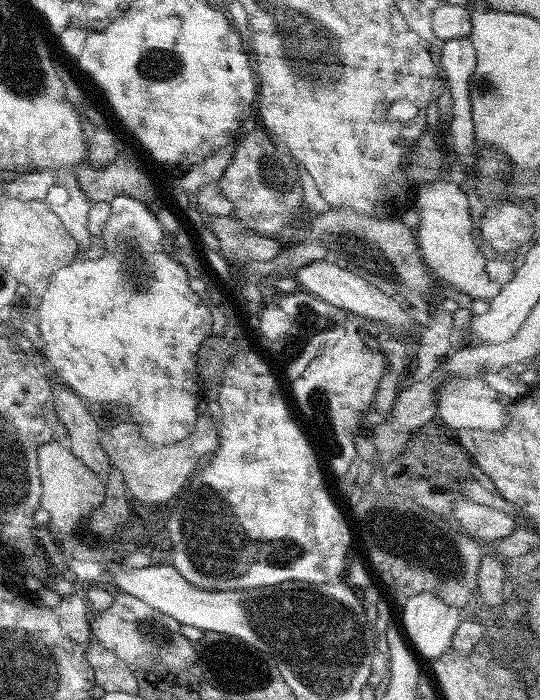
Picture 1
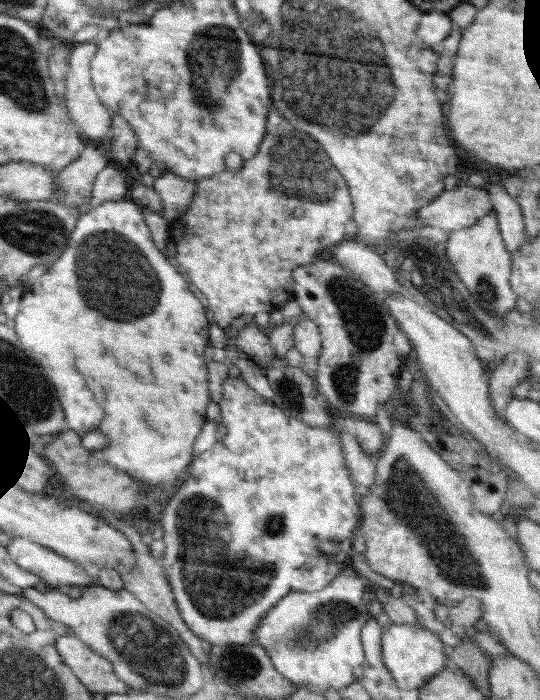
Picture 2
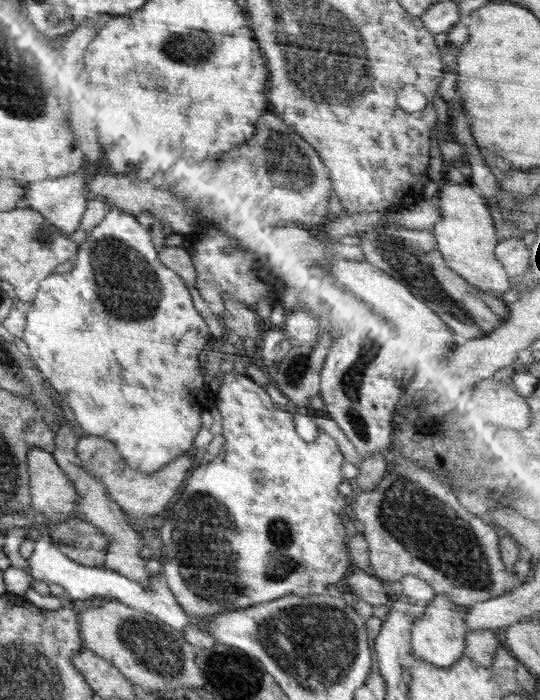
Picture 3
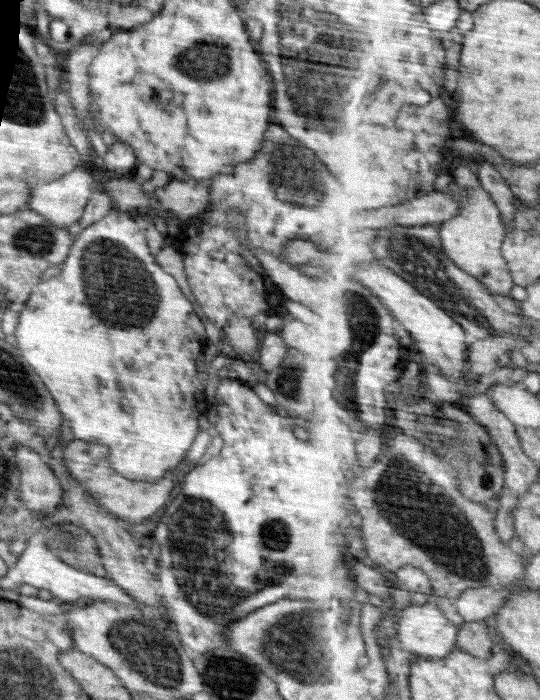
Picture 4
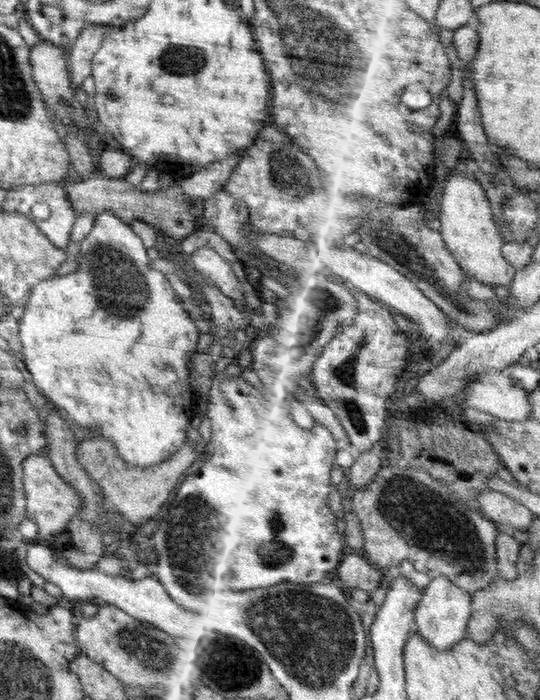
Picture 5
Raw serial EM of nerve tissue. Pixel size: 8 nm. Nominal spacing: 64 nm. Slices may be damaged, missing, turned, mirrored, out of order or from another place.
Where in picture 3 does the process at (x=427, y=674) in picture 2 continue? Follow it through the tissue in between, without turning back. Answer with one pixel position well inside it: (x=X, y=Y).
(x=438, y=638)

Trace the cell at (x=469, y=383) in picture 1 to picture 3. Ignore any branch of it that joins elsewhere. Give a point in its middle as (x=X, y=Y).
(x=500, y=403)

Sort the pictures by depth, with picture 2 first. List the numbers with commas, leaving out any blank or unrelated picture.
2, 4, 3, 5, 1

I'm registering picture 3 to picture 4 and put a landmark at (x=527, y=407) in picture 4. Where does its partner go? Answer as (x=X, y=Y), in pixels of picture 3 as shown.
(x=521, y=412)

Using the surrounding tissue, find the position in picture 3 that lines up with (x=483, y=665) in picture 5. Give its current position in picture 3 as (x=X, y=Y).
(x=486, y=678)

